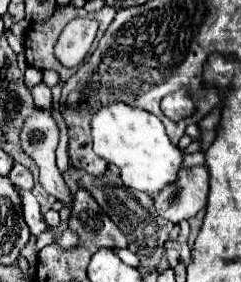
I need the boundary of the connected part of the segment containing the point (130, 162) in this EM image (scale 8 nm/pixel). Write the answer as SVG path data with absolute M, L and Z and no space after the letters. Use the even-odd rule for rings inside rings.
M107 102L93 114L91 136L95 154L109 164L115 164L121 172L121 180L129 188L157 194L163 184L169 184L177 178L183 154L167 138L161 120L147 110L129 106L125 102Z

